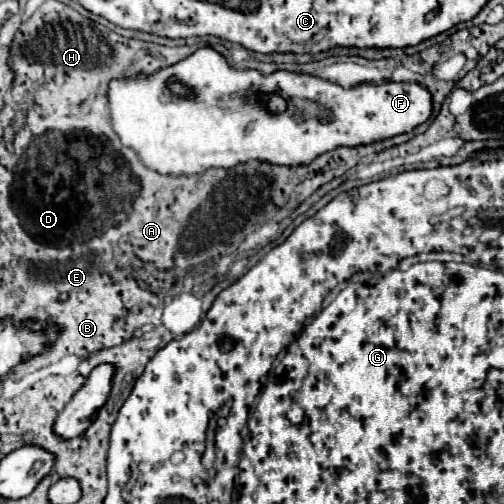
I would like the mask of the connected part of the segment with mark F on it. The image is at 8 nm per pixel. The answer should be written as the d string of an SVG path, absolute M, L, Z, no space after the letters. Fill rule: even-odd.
M201 47L183 61L163 67L155 73L137 73L133 77L121 77L109 81L107 91L109 101L109 121L113 131L119 135L121 143L135 149L139 159L147 169L157 171L159 175L201 175L211 167L231 169L247 161L267 161L271 165L299 167L309 165L319 155L329 153L337 147L359 147L371 145L401 133L413 131L417 125L427 121L433 113L431 93L417 83L395 83L385 81L381 85L359 85L359 87L341 87L327 79L319 79L309 73L291 73L291 71L273 71L263 77L253 69L233 69L227 59L211 47ZM177 75L183 83L195 89L197 99L187 101L171 95L165 87L167 77ZM253 93L281 93L289 101L289 109L279 115L269 115L263 105L251 97ZM327 107L333 113L333 119L321 121L317 113Z

